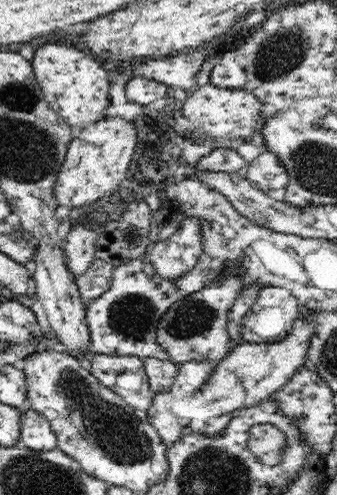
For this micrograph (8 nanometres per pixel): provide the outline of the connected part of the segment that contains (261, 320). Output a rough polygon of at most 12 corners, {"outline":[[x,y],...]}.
{"outline":[[266,286],[240,340],[282,342],[302,316],[287,288]]}

